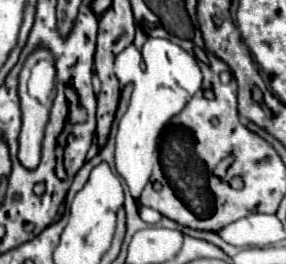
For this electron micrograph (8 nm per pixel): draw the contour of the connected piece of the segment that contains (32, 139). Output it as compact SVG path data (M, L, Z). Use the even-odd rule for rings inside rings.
M37 49L35 53L31 53L31 57L27 57L21 75L19 75L19 99L21 99L21 111L23 111L23 125L21 125L21 133L19 133L19 161L25 169L37 169L39 161L41 161L41 141L43 141L43 131L49 119L49 111L51 111L51 103L53 97L49 97L49 101L45 105L41 105L37 99L29 97L27 93L27 81L31 75L31 69L39 63L39 61L53 61L53 55L47 53L45 49Z

